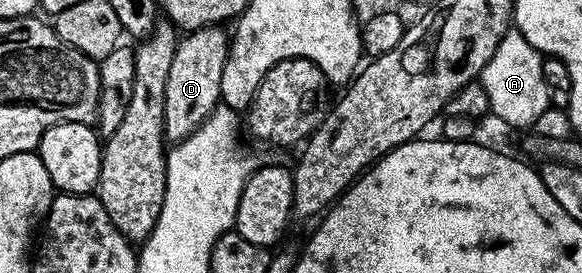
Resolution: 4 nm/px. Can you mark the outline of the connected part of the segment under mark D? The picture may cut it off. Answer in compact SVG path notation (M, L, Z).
M219 26L196 28L175 45L173 66L169 66L169 78L165 82L163 107L163 131L168 141L185 139L220 103L221 74L225 74L229 47L228 33L223 33L223 30Z

